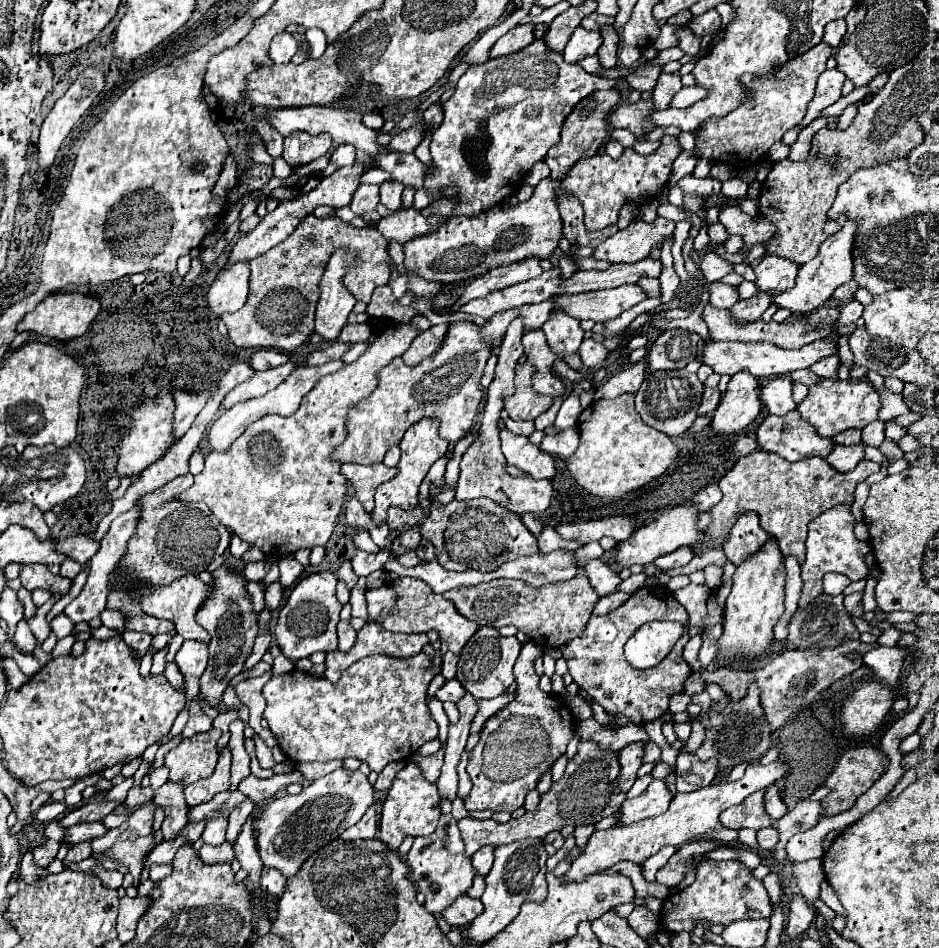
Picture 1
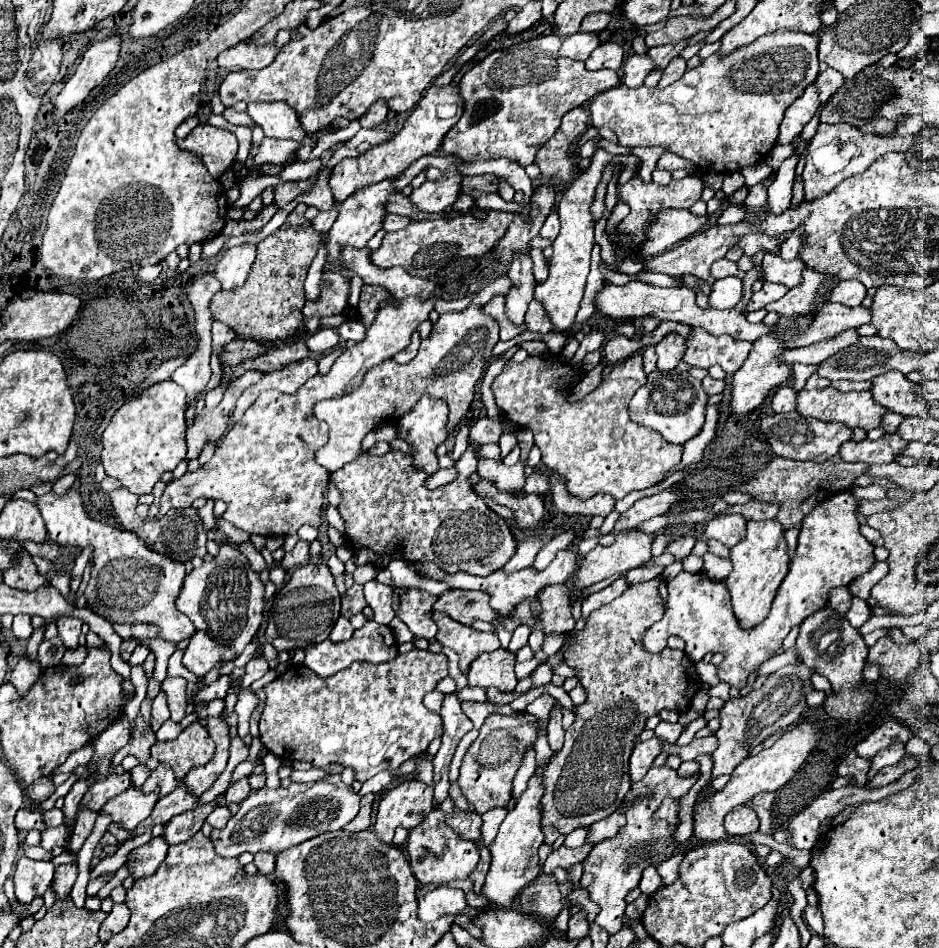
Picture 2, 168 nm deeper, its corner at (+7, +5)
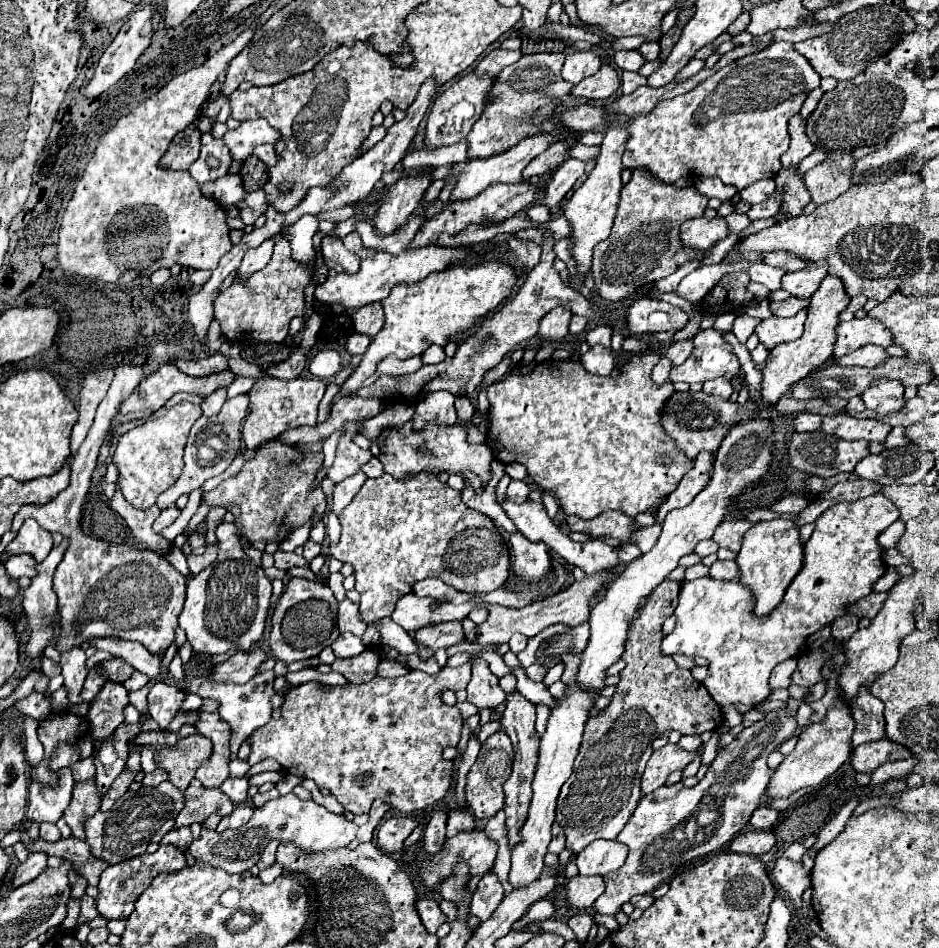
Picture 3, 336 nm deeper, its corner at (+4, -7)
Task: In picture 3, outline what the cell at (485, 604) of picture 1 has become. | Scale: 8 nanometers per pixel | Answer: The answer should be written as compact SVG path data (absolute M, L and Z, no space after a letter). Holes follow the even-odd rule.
M454 620L454 622L440 622L440 624L432 624L426 628L420 628L420 632L416 632L416 640L424 646L428 646L430 650L438 650L438 648L446 648L452 644L458 644L464 640L464 630L462 630L462 622Z

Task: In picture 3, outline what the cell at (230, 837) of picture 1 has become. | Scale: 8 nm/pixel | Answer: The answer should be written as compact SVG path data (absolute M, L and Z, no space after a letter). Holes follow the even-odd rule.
M228 778L220 790L238 806L248 800L248 780L246 778Z

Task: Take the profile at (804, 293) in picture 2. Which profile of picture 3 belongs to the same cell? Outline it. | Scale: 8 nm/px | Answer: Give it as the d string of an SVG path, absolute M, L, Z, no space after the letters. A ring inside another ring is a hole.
M802 308L792 318L768 318L768 320L762 320L756 326L756 334L758 334L760 342L766 348L772 348L774 344L796 340L804 332L802 328L804 328L806 316L808 316L808 308Z

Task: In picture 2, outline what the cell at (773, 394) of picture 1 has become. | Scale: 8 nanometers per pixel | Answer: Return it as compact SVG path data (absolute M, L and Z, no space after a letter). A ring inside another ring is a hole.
M781 386L773 394L773 410L775 412L791 412L797 408L797 392L789 386Z

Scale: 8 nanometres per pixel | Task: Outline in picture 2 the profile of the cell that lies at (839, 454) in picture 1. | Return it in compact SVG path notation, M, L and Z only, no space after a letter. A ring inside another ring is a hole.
M885 434L877 442L863 440L863 442L845 442L841 446L839 456L845 462L865 462L865 464L889 464L895 456L903 454L905 440L899 434Z

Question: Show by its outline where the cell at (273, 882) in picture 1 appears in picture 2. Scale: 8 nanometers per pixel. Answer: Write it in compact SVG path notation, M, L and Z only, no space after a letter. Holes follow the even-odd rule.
M257 852L255 854L255 866L259 868L259 874L265 874L265 876L269 876L273 870L275 870L275 854L271 852Z

